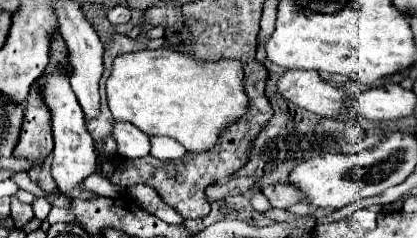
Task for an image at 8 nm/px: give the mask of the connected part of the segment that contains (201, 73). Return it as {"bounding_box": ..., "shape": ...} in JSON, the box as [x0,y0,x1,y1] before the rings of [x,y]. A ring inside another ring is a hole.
{"bounding_box":[107,47,249,153],"shape":[[[169,47],[117,57],[107,79],[107,101],[115,121],[133,123],[147,135],[173,137],[189,153],[213,149],[219,135],[249,111],[239,61],[201,61]]]}

